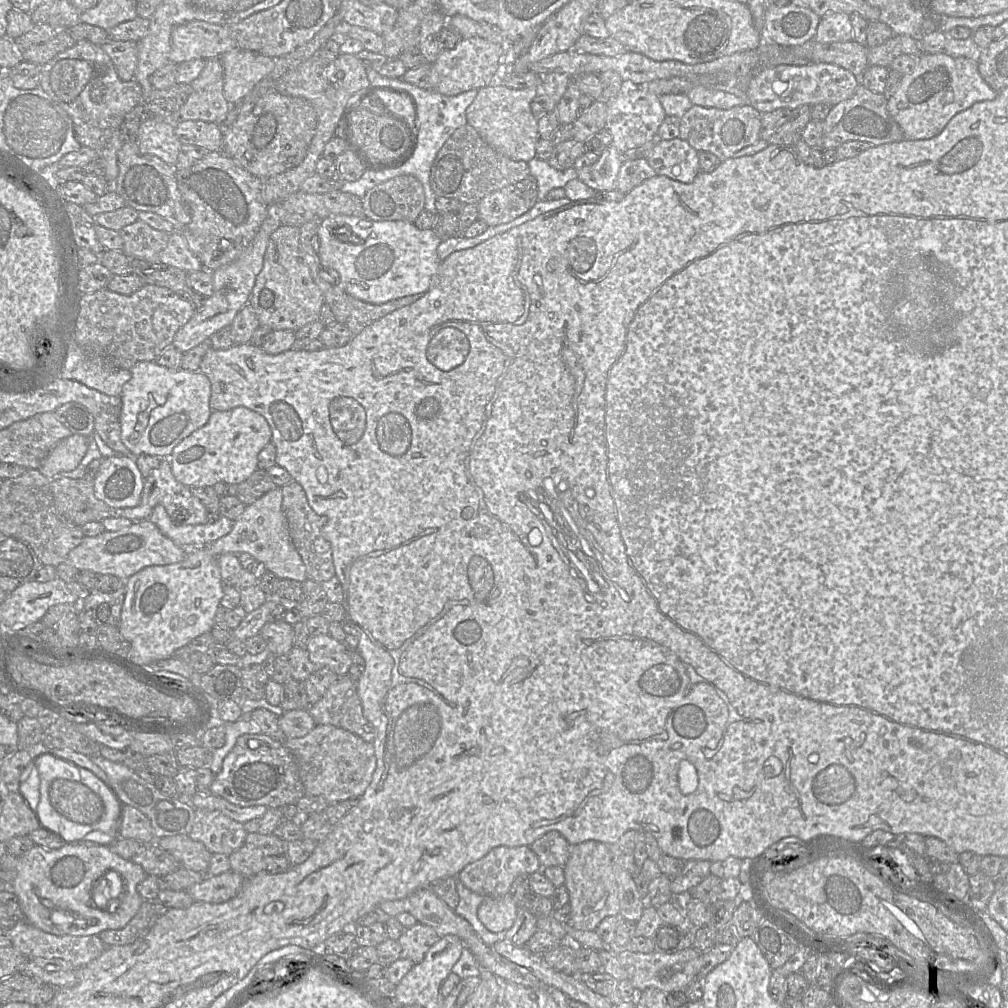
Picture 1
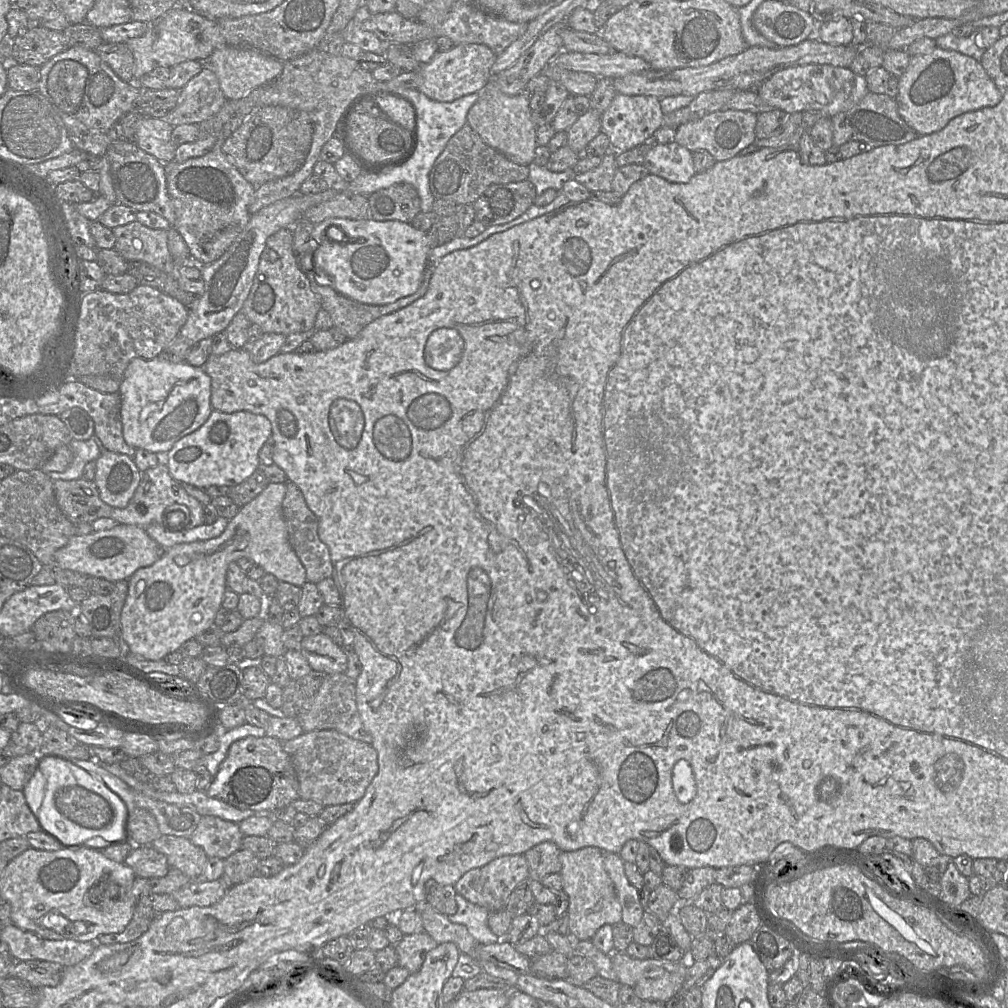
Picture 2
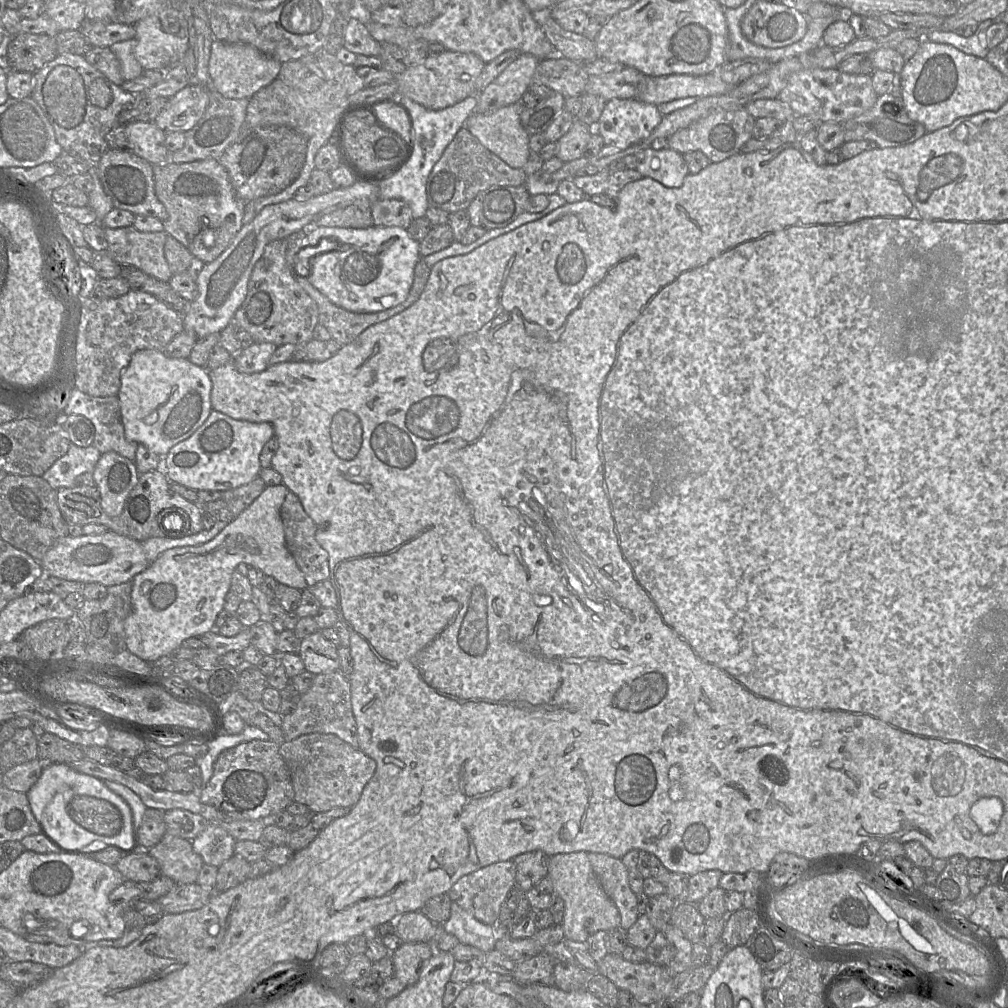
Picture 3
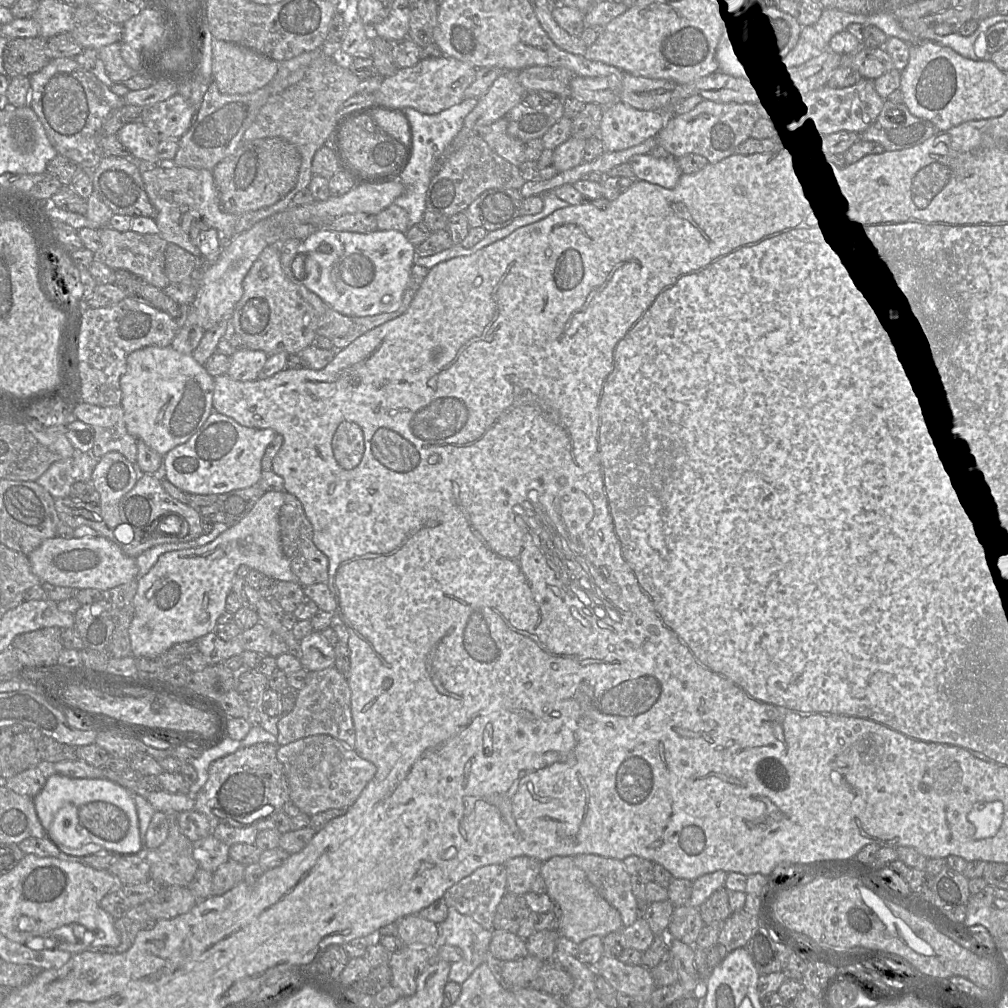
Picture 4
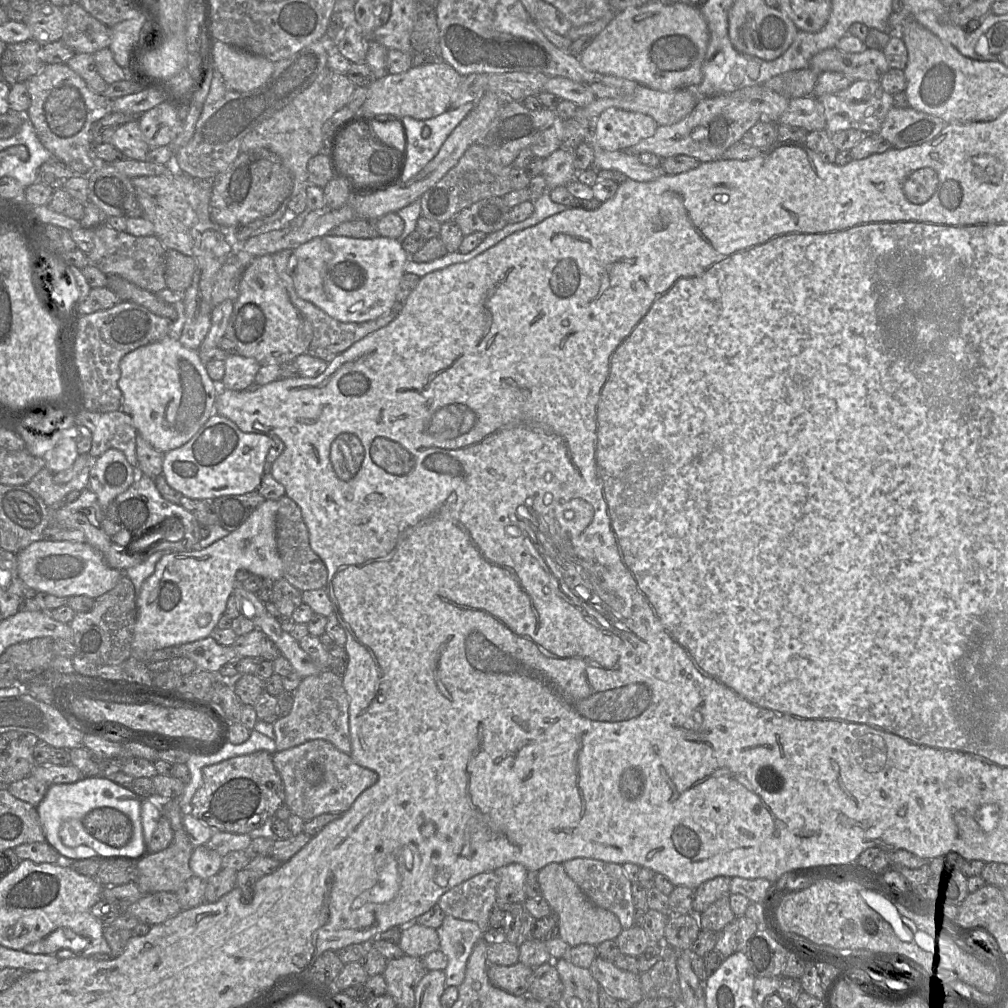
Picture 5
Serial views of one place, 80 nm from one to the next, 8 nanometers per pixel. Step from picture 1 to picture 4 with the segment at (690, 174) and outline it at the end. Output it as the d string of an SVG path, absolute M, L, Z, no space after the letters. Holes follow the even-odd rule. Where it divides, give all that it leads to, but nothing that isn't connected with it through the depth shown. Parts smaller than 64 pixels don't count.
M638 154L631 157L627 162L637 180L647 181L661 187L674 188L682 175L676 159L667 156L656 158L650 154Z

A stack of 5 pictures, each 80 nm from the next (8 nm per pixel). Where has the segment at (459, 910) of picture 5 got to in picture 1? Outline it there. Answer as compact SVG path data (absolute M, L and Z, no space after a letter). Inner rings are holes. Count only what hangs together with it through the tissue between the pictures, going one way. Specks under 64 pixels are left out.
M498 846L483 858L468 864L459 873L458 878L466 888L474 893L484 897L503 897L509 893L516 877L522 874L531 875L542 869L537 855L530 846Z

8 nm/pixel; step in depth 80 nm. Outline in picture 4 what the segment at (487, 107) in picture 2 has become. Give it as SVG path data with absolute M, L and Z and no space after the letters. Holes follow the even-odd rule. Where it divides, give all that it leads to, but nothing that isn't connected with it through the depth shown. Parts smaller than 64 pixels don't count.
M501 117L490 125L477 129L476 135L498 156L518 167L524 162L525 143L507 134L507 120Z

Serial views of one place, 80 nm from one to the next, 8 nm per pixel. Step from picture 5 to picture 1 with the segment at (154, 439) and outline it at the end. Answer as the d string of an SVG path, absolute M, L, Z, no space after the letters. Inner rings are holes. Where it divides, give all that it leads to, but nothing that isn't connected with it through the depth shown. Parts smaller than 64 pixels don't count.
M140 361L131 368L131 378L123 385L121 393L121 413L120 413L120 426L121 426L121 440L123 444L128 448L131 456L137 457L140 454L148 454L157 456L159 458L169 458L172 454L173 448L178 445L184 438L189 436L197 429L203 427L209 420L212 413L210 407L210 396L211 396L211 383L208 377L198 371L187 371L184 369L170 369L157 364L155 361Z

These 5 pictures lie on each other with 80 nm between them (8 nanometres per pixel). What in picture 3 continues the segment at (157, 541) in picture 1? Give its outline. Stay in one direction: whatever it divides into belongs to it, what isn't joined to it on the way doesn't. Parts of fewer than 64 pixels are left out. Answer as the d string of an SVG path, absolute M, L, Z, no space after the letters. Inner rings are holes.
M107 530L97 535L65 536L58 539L46 552L40 565L46 576L81 583L96 582L106 587L119 585L146 570L150 563L142 542Z

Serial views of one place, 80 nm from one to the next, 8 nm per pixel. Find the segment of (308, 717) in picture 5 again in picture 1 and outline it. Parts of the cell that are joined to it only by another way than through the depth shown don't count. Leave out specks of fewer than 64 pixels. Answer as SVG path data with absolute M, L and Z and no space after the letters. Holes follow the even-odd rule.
M349 674L339 675L337 680L327 689L324 695L308 707L316 725L333 725L348 730L367 742L374 742L376 738L375 727L365 718L362 703L357 691L357 681Z

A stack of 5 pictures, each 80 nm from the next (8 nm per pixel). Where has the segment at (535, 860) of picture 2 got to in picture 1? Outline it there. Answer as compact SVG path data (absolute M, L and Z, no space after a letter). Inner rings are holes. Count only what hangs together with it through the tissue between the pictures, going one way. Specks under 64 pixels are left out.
M558 831L547 832L534 841L530 848L537 855L542 868L564 867L570 854L570 844Z

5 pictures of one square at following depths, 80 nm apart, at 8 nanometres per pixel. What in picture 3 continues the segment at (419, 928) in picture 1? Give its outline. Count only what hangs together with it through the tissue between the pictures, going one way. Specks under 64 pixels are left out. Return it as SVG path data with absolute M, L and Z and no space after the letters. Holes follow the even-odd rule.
M404 943L390 953L394 976L406 986L415 984L419 979L422 966L435 952L432 943Z

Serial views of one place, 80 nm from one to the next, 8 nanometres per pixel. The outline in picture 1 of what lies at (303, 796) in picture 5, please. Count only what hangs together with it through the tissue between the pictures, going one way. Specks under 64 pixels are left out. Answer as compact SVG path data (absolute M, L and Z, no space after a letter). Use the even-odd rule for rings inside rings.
M316 725L304 737L283 744L295 756L305 794L319 796L330 804L359 799L370 785L376 768L374 744L333 725Z

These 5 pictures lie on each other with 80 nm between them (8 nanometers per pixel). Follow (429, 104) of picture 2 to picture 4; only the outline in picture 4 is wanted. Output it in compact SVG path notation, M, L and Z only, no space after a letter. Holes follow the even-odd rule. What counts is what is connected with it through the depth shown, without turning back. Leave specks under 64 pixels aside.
M467 98L437 114L423 114L411 107L403 109L409 121L412 143L409 142L409 160L399 181L405 186L405 192L399 196L394 204L402 207L408 214L408 229L422 221L426 211L426 192L438 165L445 158L445 150L463 126L467 114L476 106L477 99Z

